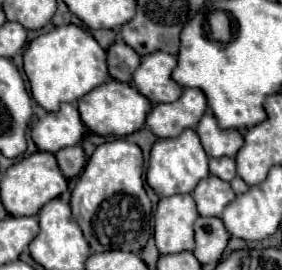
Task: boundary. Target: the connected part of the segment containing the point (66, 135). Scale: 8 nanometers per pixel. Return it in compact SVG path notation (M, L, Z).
M66 103L60 105L56 113L46 113L46 117L32 127L32 141L40 151L56 153L64 147L78 145L84 131L86 127L82 125L78 109L72 103Z

